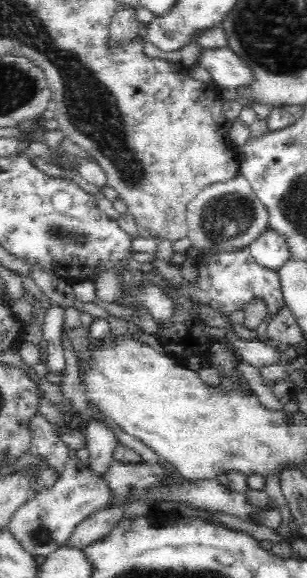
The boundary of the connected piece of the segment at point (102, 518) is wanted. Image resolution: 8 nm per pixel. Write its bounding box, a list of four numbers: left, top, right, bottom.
[62,507,125,551]

